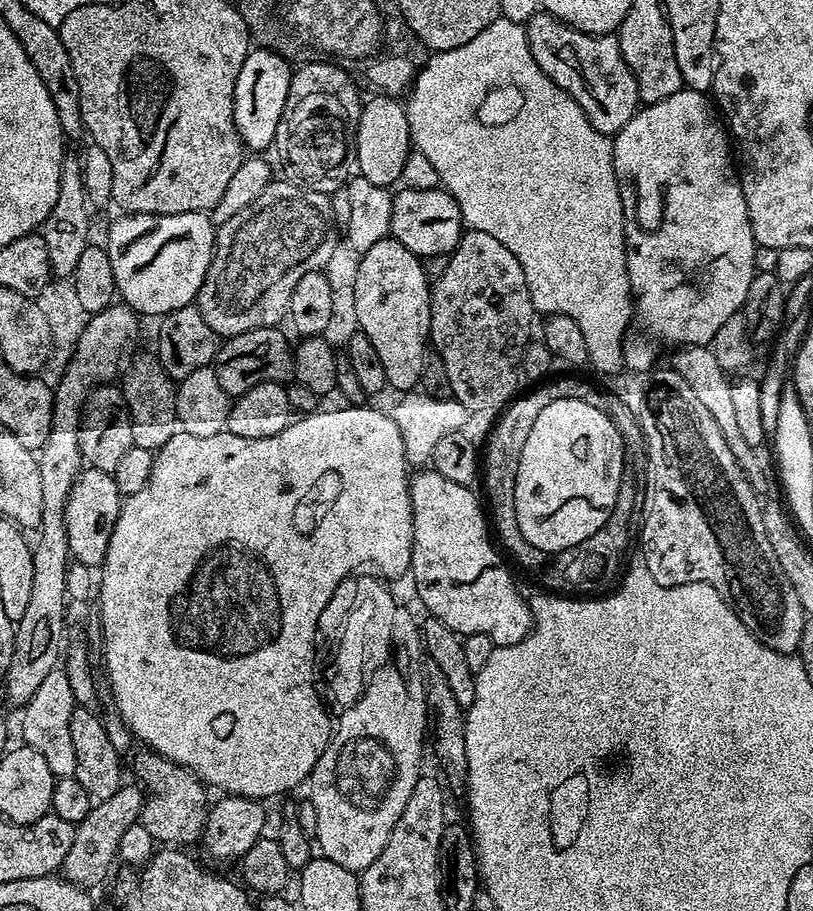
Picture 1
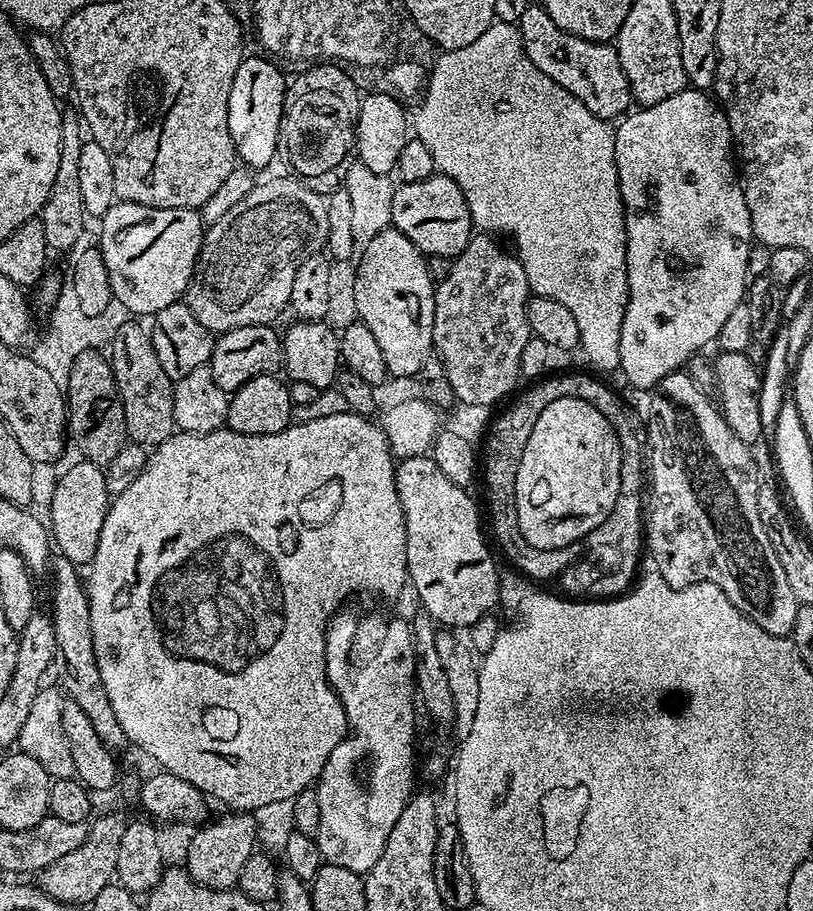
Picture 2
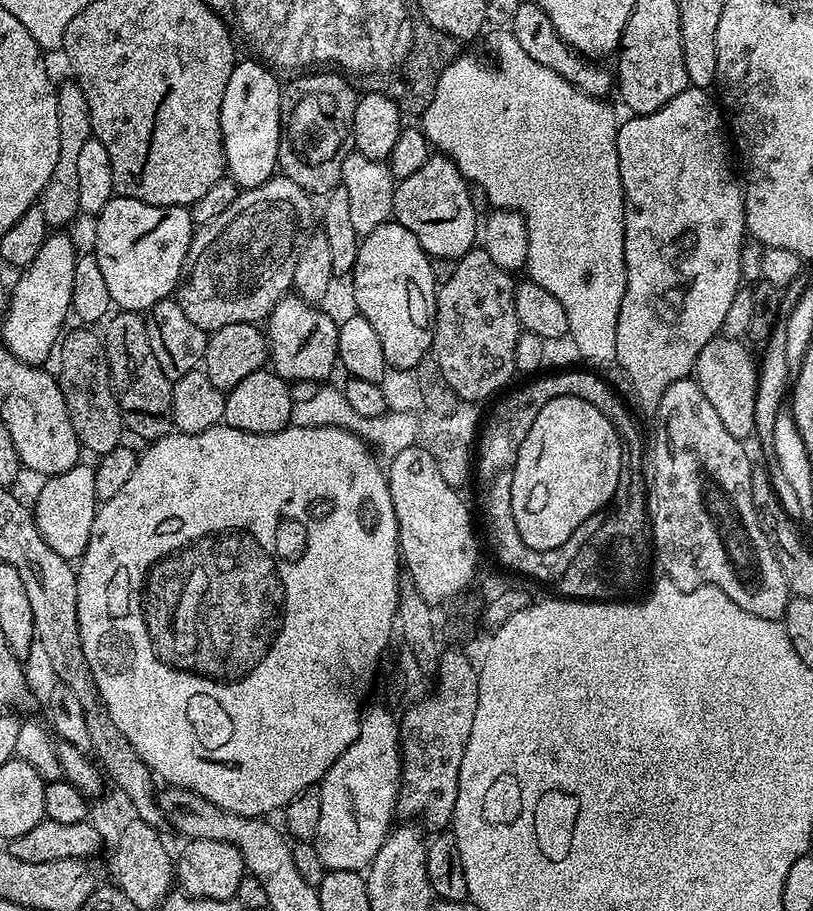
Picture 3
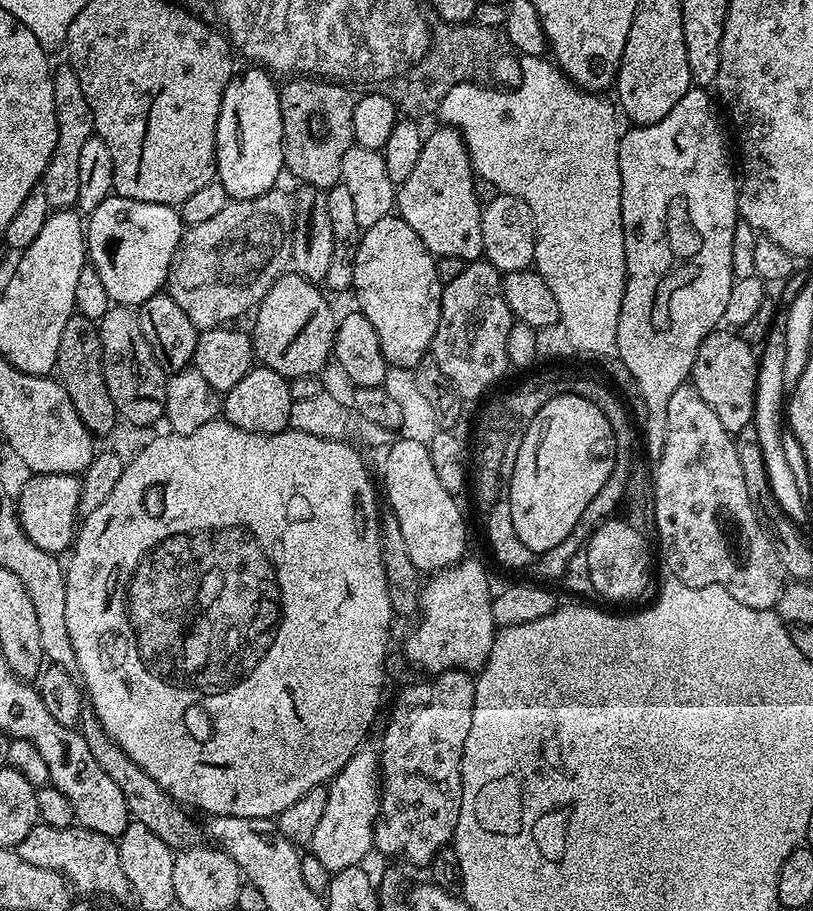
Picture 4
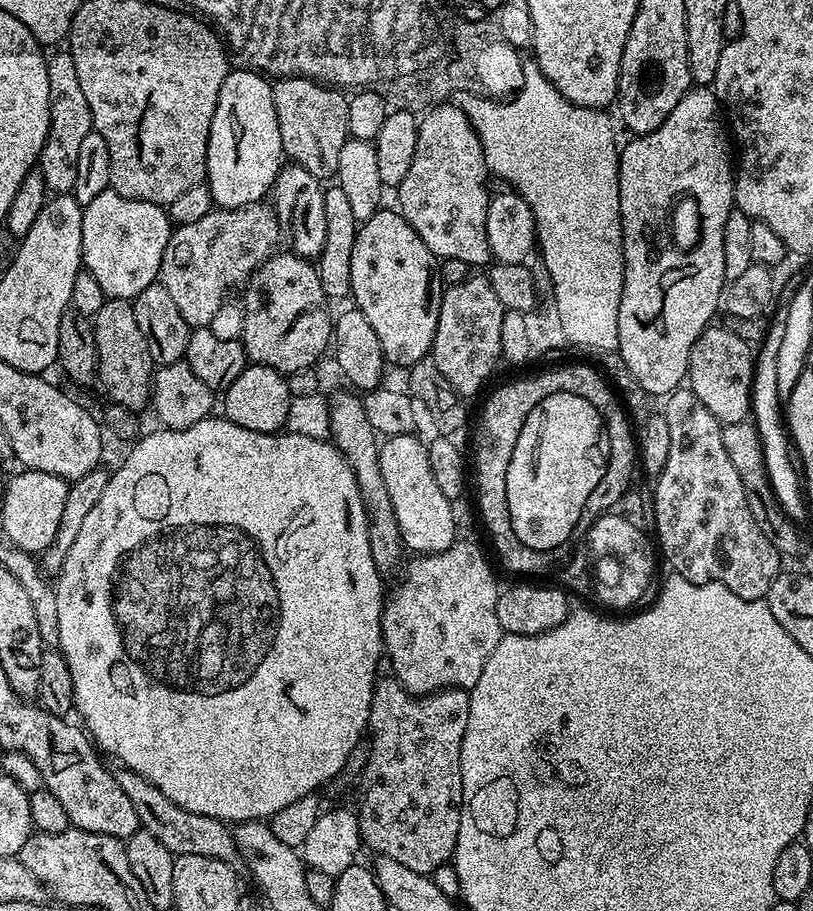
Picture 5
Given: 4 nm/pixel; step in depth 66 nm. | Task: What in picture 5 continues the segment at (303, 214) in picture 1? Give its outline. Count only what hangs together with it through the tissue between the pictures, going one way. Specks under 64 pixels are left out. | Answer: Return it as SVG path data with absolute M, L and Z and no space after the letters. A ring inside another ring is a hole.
M271 203L247 204L241 208L216 208L198 222L173 227L172 236L162 254L158 283L166 286L182 318L186 318L189 329L209 327L213 323L211 320L219 314L228 291L247 285L253 272L261 268L277 251L276 243L279 240L282 240L282 224L277 220L275 207Z

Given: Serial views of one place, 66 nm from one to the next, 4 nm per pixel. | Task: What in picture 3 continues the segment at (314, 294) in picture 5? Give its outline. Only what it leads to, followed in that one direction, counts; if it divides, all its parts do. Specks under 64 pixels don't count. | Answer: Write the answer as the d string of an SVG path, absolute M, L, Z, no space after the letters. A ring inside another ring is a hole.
M289 294L283 296L282 299L279 300L279 302L277 302L277 304L274 306L274 310L271 312L271 314L268 315L266 321L266 339L268 341L268 358L270 361L270 368L271 371L275 372L277 376L282 377L283 380L287 380L289 382L293 380L315 380L317 382L324 382L327 381L324 379L331 374L332 367L334 369L337 367L338 361L336 359L336 355L338 354L338 324L335 319L332 321L322 309L323 307L315 304L308 304L303 298L301 298L301 296Z

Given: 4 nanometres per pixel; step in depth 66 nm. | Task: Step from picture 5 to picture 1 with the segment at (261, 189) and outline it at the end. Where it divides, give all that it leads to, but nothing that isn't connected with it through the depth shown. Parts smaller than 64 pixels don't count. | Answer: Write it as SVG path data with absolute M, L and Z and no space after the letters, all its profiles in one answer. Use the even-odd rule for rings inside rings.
M259 46L253 47L249 51L246 62L242 62L242 70L238 70L238 82L234 86L234 122L240 140L249 153L260 154L265 151L263 148L271 149L275 145L278 122L282 118L284 107L288 101L293 71L293 65L279 53Z

